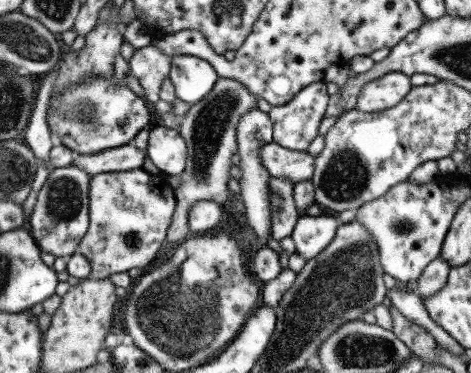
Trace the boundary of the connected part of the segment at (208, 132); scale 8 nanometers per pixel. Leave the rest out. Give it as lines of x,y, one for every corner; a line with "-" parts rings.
222,77
215,81
213,88
201,97
199,102
190,107
181,117
181,124
178,126
178,133
186,144
186,160
183,172
177,175
179,186
173,186
175,208
165,235
167,242
185,240
185,234
189,232
187,217
191,203
205,199
226,206
229,202
230,191
227,188
231,165
229,159
237,152
236,125
247,110
257,108
257,105
254,94
251,94
245,86
241,86
237,80

